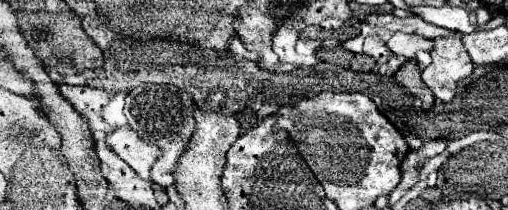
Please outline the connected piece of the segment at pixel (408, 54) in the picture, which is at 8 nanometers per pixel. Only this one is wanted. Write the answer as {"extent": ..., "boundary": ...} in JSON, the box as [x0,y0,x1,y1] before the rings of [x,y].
{"extent":[385,33,433,59],"boundary":[[[393,33],[393,37],[385,43],[387,49],[395,55],[401,55],[405,59],[413,59],[417,51],[429,51],[433,49],[431,41],[421,37],[421,35],[415,35],[415,33]]]}

